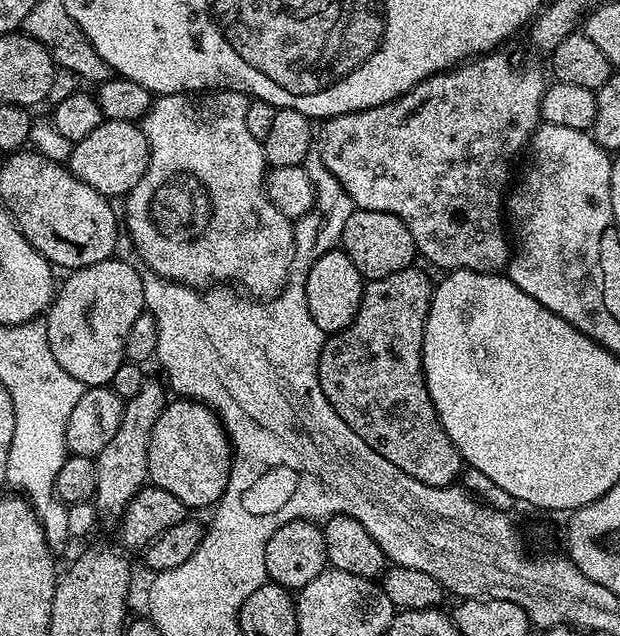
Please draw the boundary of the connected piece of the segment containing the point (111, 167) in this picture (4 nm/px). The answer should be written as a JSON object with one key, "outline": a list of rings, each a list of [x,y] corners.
{"outline":[[[102,119],[101,124],[95,126],[95,130],[91,130],[91,134],[87,134],[87,138],[76,141],[70,147],[67,161],[67,167],[74,176],[77,176],[83,182],[87,182],[87,186],[91,186],[91,190],[99,190],[99,194],[110,198],[128,196],[132,188],[139,186],[139,178],[143,178],[148,165],[149,143],[145,137],[145,131],[141,129],[140,123],[132,120]]]}

